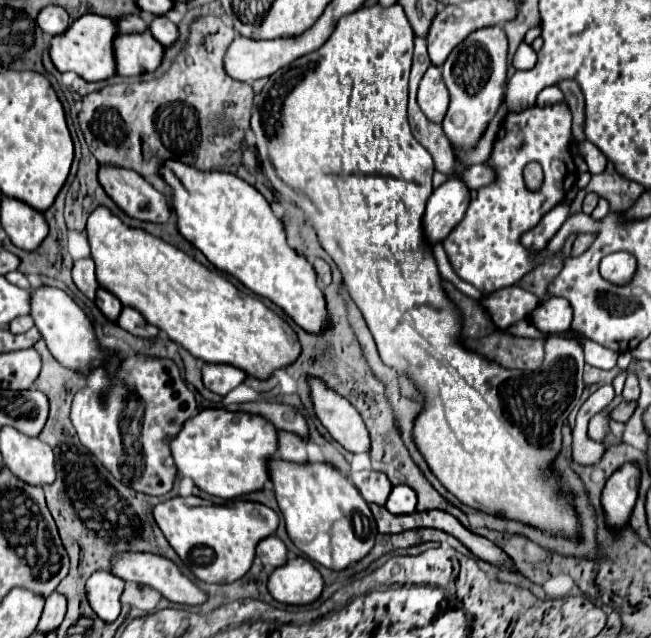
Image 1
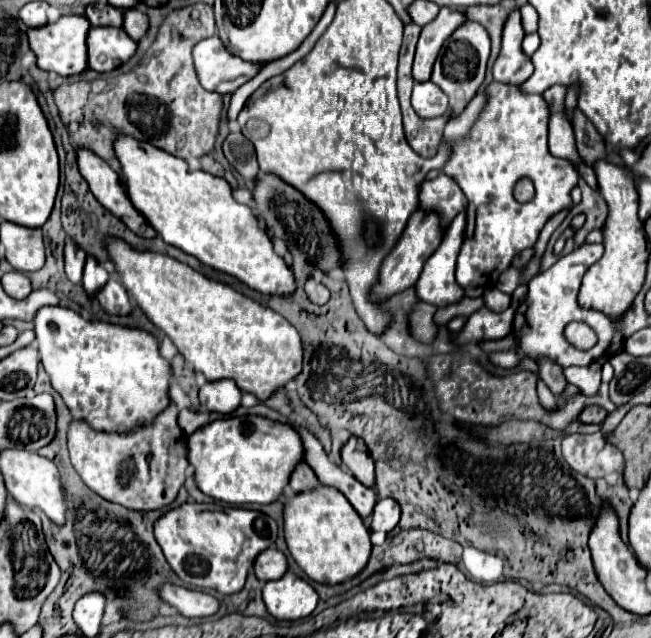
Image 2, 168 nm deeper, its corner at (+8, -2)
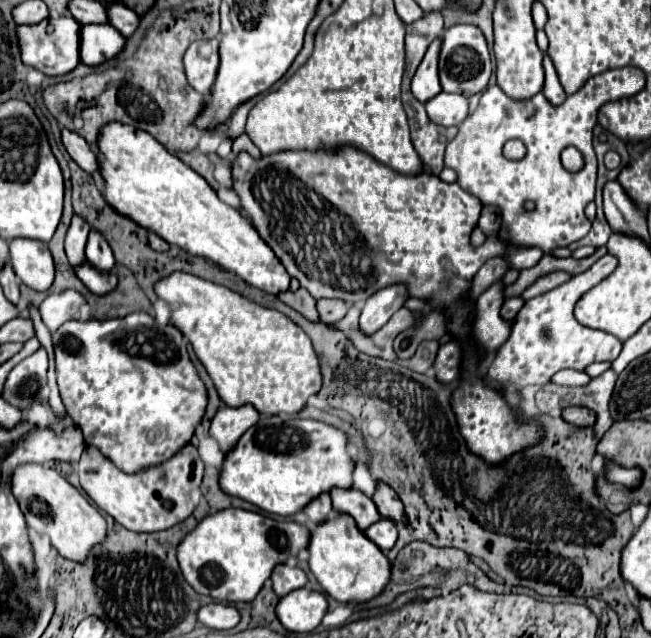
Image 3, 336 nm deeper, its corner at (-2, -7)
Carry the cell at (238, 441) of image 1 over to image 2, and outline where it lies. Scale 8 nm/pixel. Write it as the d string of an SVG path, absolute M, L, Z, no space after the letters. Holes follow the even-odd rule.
M232 416L226 420L214 420L202 430L194 432L188 438L188 460L194 466L194 476L198 488L216 500L228 504L272 504L284 492L292 470L304 462L304 444L300 434L284 422L276 422L264 416Z

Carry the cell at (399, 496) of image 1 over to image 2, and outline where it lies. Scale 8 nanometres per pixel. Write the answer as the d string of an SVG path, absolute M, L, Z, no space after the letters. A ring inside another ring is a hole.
M384 498L374 506L374 512L370 516L370 530L372 532L390 532L400 520L400 506L390 500Z

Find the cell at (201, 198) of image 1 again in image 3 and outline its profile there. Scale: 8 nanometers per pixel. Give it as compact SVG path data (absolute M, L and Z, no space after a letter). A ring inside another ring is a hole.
M108 123L102 129L102 137L98 137L98 147L106 157L106 161L100 161L100 173L106 181L106 201L112 207L158 233L170 245L212 261L260 291L278 295L290 289L290 275L274 251L260 239L250 219L222 203L202 175L168 153L152 135L130 125Z

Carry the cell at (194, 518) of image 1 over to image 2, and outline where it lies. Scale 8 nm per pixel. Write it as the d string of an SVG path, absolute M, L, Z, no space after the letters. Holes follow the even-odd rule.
M186 502L177 507L176 510L170 510L164 514L156 526L154 526L156 540L170 564L170 568L178 574L178 578L190 586L196 588L206 588L206 590L216 590L220 594L234 594L244 588L246 576L256 560L256 556L270 548L276 538L278 538L278 524L256 510L246 510L246 508L230 508L228 512L223 509L215 508L210 512L210 504L189 503Z

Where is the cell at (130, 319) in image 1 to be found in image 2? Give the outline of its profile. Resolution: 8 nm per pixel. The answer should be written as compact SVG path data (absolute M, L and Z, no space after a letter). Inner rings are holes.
M110 280L104 284L104 290L98 290L94 294L94 298L100 302L100 306L110 312L110 314L118 314L118 316L126 316L130 314L130 302L128 302L128 294L124 290L124 286L116 280Z

